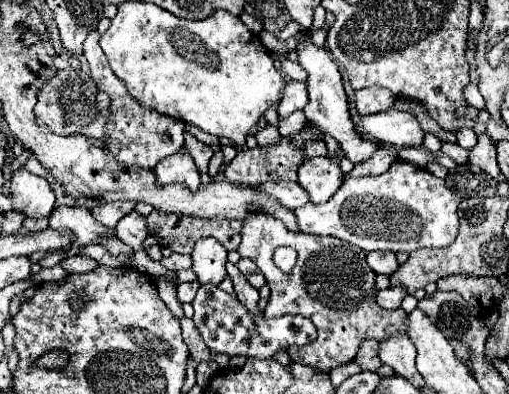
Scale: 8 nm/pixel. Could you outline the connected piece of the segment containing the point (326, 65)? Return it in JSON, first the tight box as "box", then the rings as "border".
{"box":[297,35,381,163],"border":[[[303,35],[303,39],[297,45],[299,49],[299,63],[301,67],[309,73],[309,81],[307,81],[307,91],[309,91],[309,103],[303,109],[305,117],[321,127],[325,133],[329,133],[333,139],[337,139],[341,143],[341,149],[345,153],[345,157],[349,157],[353,163],[363,163],[367,161],[381,145],[373,143],[369,139],[363,139],[357,131],[355,125],[351,121],[351,113],[349,113],[349,101],[347,101],[347,93],[343,89],[343,81],[341,81],[341,73],[337,63],[331,59],[331,55],[327,53],[327,49],[319,49],[315,47],[311,41],[307,41],[307,35]]]}

